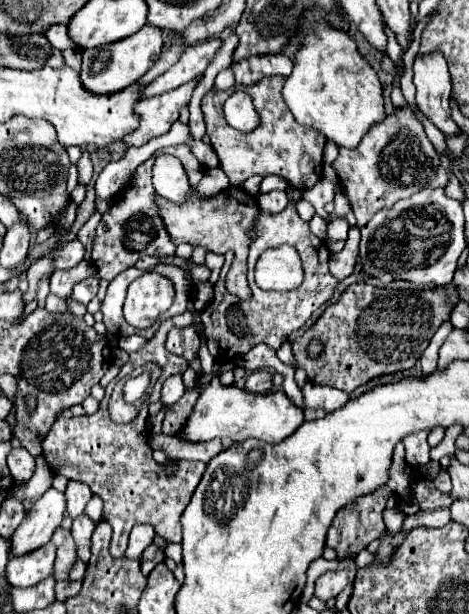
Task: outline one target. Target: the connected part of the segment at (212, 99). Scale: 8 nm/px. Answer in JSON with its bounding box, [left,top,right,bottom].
[202,76,326,190]

